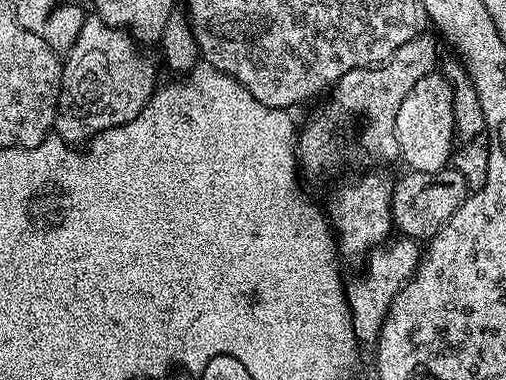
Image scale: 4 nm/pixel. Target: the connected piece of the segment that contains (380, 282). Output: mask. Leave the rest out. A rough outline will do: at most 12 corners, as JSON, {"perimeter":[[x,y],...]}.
{"perimeter":[[396,237],[346,283],[360,343],[379,341],[387,307],[415,275],[421,246]]}

